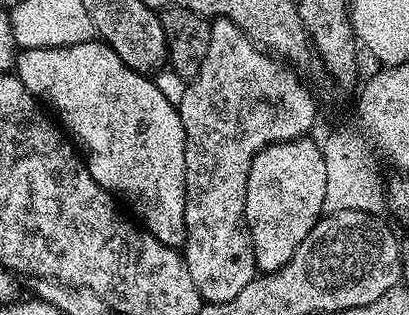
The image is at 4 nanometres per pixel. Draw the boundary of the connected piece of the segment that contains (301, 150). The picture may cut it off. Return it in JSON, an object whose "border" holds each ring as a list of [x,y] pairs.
{"border":[[[310,136],[296,137],[291,141],[267,145],[249,167],[249,183],[245,187],[245,215],[255,252],[255,267],[260,274],[276,273],[285,263],[289,263],[289,259],[293,259],[293,251],[301,247],[301,239],[305,239],[305,235],[309,235],[320,217],[324,216],[325,159],[320,142],[311,140]]]}

